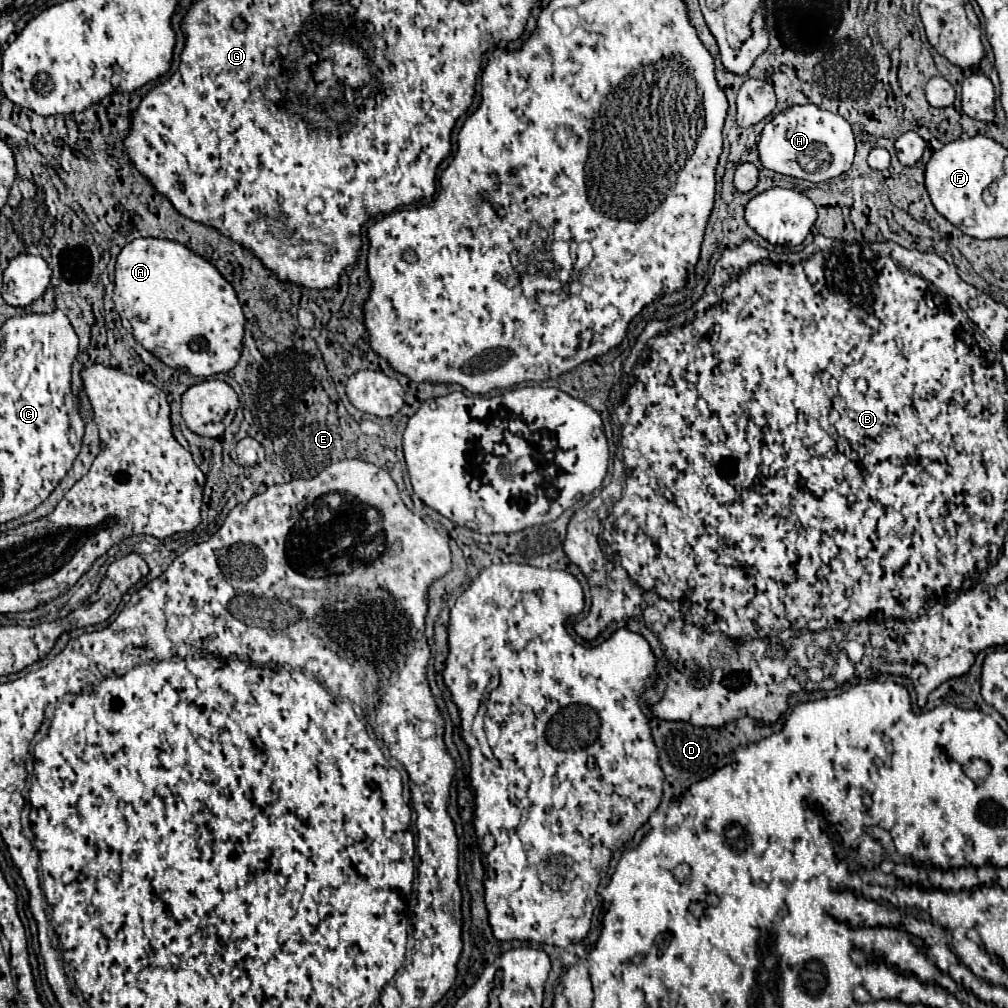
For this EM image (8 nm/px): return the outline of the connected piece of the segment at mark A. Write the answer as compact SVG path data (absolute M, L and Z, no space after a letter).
M140 237L122 247L114 271L114 305L130 321L134 339L172 369L182 369L196 377L212 377L230 371L240 359L244 313L234 289L214 265L176 241Z

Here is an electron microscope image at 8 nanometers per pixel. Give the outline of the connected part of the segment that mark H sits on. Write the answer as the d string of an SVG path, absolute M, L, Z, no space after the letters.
M792 105L768 121L760 133L758 155L766 169L780 175L820 183L842 175L854 159L854 135L850 123L816 105Z

